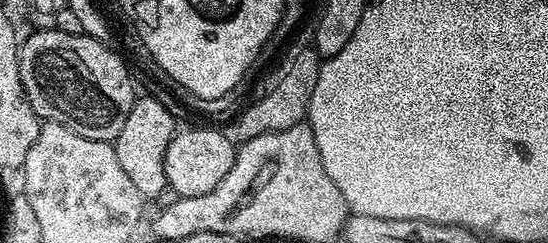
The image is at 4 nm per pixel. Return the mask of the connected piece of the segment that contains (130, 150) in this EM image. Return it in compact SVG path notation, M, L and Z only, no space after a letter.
M145 95L134 98L131 105L131 113L127 113L127 122L123 129L119 129L116 140L113 143L115 153L119 157L119 165L123 165L123 173L131 177L135 189L143 197L157 195L166 190L165 182L165 154L167 145L173 140L179 124L173 120L173 115L157 99Z

